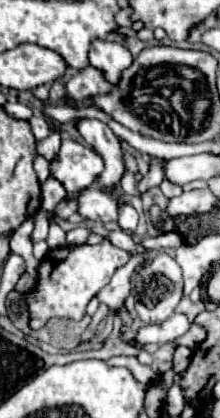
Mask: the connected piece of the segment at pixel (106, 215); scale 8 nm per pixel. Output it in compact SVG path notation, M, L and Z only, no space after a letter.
M82 189L76 195L78 201L78 215L82 219L90 219L90 221L116 221L118 217L118 203L112 195L100 191L100 189Z

